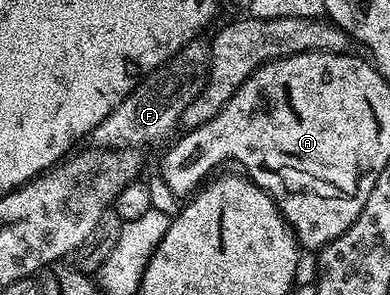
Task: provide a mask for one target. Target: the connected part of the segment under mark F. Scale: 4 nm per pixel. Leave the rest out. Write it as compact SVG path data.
M206 41L186 42L158 70L136 81L129 96L125 96L125 100L121 100L121 104L117 104L117 108L113 108L113 112L92 131L90 141L95 141L92 143L99 148L144 148L154 142L166 143L176 133L175 125L180 125L185 108L203 90L207 82L208 61L209 46Z

